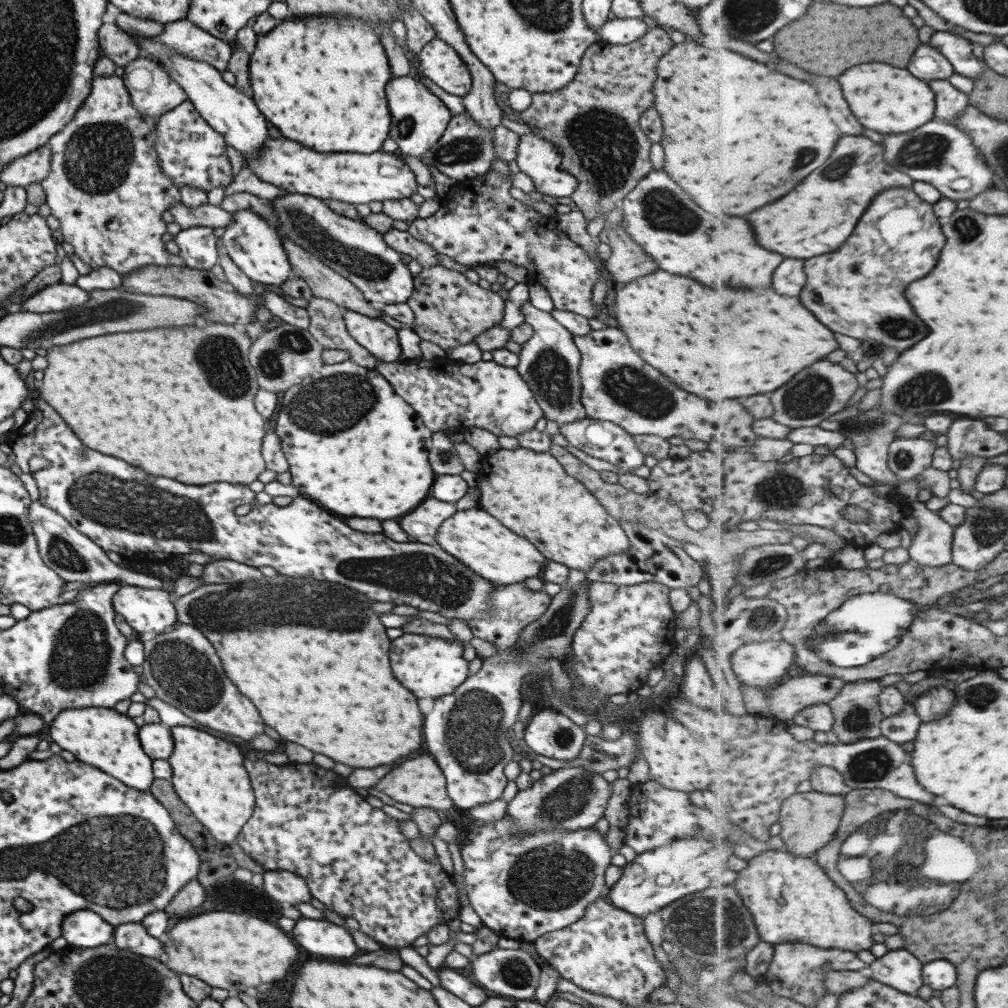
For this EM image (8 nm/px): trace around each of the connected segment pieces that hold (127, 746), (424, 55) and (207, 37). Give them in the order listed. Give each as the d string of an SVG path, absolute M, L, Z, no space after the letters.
M71 708L58 712L49 723L49 738L61 748L71 752L83 764L91 764L101 772L107 772L127 785L139 791L147 791L155 779L152 775L152 760L143 752L137 740L137 726L115 709L108 708Z
M434 36L419 50L418 62L423 75L445 93L462 97L470 90L465 63L439 37Z
M187 19L168 22L164 24L161 35L151 37L159 41L159 44L173 49L173 52L191 60L205 62L219 72L226 70L229 65L230 44L197 28Z

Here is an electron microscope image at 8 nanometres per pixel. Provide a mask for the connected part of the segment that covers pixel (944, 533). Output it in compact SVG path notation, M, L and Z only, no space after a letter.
M913 502L911 515L918 521L918 527L920 529L912 537L912 543L908 548L910 559L915 560L918 564L931 568L952 564L953 542L956 528L951 526L946 520L943 520L938 512L926 508L924 502Z

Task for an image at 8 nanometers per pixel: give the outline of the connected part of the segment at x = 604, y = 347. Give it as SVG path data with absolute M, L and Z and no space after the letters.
M607 327L605 330L591 330L585 336L572 336L572 339L580 352L578 366L579 402L582 404L587 417L616 424L630 435L655 435L665 440L679 436L686 443L691 441L695 446L710 446L716 450L732 451L739 449L745 451L761 437L759 433L754 431L756 418L747 412L747 408L743 406L743 400L709 402L709 400L701 400L693 394L687 394L685 390L677 388L673 382L669 382L663 374L655 372L655 368L645 364L629 348L629 342L621 330Z

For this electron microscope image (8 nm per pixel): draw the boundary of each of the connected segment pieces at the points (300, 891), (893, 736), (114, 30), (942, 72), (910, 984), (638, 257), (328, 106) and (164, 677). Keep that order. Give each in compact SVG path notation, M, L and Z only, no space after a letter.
M284 870L263 871L262 879L262 889L279 907L309 902L312 897L303 878L295 873Z
M907 703L901 712L882 720L882 735L893 742L911 742L917 736L921 718L911 704Z
M102 23L97 32L97 40L100 57L111 60L115 67L125 67L141 55L133 35L113 23Z
M921 44L915 60L911 60L909 70L915 76L923 76L927 80L948 80L954 73L954 66L939 50L928 44Z
M898 948L879 957L869 966L869 972L873 979L917 997L919 988L925 985L924 965L909 949Z
M619 224L613 229L601 229L598 235L599 242L607 244L611 254L604 261L604 268L613 276L613 280L620 286L645 276L655 270L655 264L640 246L629 238L629 235Z
M291 17L282 19L275 28L272 28L266 35L256 37L255 50L250 55L248 63L248 74L251 97L254 100L258 112L267 118L285 138L295 140L307 148L315 148L317 152L377 152L381 149L381 142L388 138L389 110L385 102L385 84L391 79L387 56L383 52L379 35L376 29L361 19L355 17Z
M177 623L142 643L145 659L140 665L141 674L159 700L174 706L201 726L217 730L215 734L219 736L219 732L223 732L249 740L263 732L263 722L255 706L233 690L235 686L225 678L219 658L198 628Z

